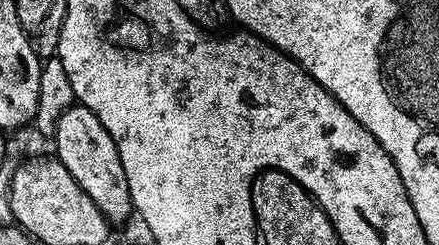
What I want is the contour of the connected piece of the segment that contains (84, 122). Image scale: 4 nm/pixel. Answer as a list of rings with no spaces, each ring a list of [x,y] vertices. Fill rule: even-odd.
[[[81,105],[69,107],[54,130],[52,147],[64,169],[68,169],[72,177],[76,177],[76,185],[80,185],[80,189],[84,189],[84,193],[88,193],[88,197],[96,201],[96,209],[104,213],[107,223],[117,225],[129,215],[135,214],[134,202],[128,189],[128,177],[124,173],[116,141],[112,141],[108,129],[100,125],[100,117],[96,117],[92,109]]]

